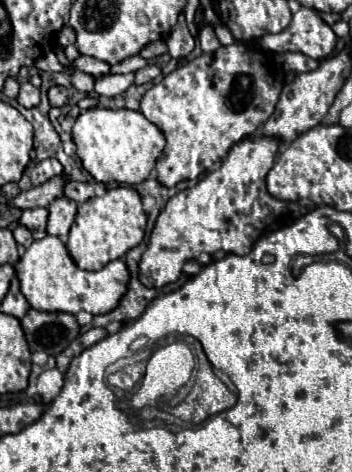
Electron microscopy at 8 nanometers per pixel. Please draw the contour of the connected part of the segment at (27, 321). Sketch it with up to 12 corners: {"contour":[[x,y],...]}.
{"contour":[[29,310],[21,326],[31,350],[53,356],[79,336],[75,316]]}

